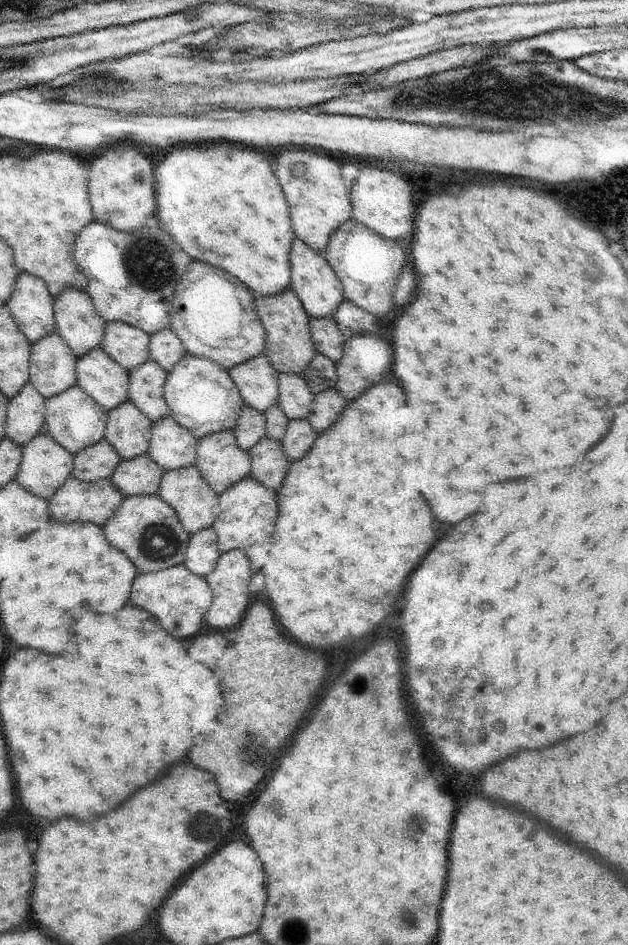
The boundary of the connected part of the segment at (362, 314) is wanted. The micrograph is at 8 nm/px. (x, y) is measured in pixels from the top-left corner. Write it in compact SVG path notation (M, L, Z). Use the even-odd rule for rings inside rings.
M342 300L333 319L347 339L360 333L377 334L376 317L362 308L358 308L350 300Z

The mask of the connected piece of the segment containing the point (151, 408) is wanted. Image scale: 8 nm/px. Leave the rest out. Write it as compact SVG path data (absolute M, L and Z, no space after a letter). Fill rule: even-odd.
M146 361L130 374L129 400L134 402L152 422L169 414L164 400L167 373L155 361Z

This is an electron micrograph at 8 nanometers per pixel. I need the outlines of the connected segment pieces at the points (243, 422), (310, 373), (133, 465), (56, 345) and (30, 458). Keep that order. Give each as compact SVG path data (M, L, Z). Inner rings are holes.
M244 405L234 428L238 448L249 451L254 444L258 444L262 438L265 438L265 424L264 413Z
M317 351L312 358L312 362L309 362L308 366L304 368L302 376L315 395L328 390L328 388L335 388L338 382L335 363L328 356L324 356Z
M146 452L130 460L121 460L111 476L112 486L124 499L128 496L148 496L158 492L164 473L163 468Z
M54 330L31 345L29 381L49 399L74 386L77 381L78 358Z
M42 431L23 446L16 480L34 496L49 499L71 476L75 455Z

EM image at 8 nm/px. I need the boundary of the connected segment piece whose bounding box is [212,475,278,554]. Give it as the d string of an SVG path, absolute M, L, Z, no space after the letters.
M251 475L240 480L238 484L225 490L219 495L219 504L222 508L218 518L212 523L212 528L216 532L217 545L220 554L238 550L238 548L250 548L250 530L252 528L262 528L264 526L264 516L270 512L278 514L278 500L276 500L276 490L266 488L258 480L254 480Z

